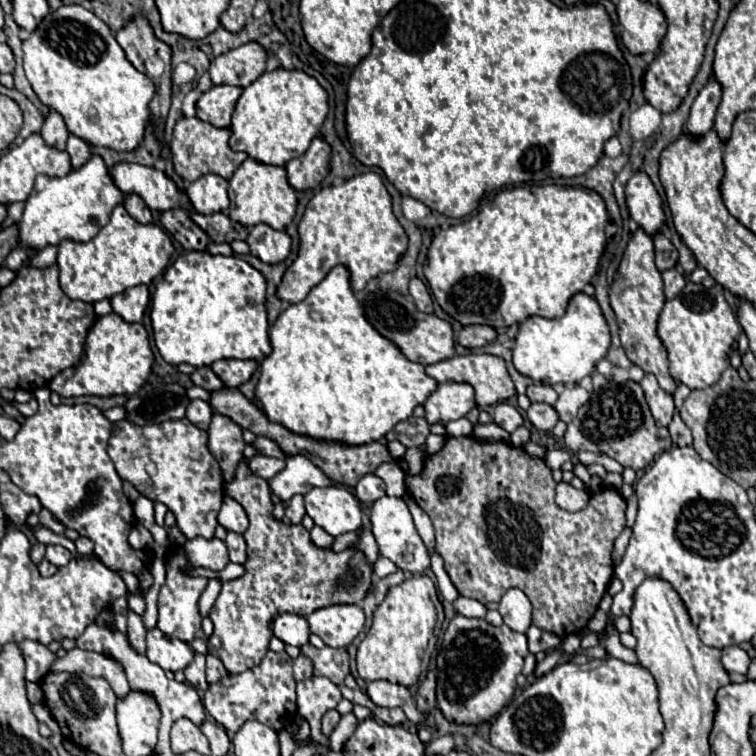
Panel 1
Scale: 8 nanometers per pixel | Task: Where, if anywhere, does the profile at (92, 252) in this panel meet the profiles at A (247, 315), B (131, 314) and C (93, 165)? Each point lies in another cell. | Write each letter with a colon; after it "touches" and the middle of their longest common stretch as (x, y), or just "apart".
A: touches (166, 267)
B: touches (128, 288)
C: touches (97, 231)

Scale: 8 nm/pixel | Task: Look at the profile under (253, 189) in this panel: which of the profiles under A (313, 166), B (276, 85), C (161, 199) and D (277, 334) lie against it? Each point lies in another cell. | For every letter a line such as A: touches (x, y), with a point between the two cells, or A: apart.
A: touches (288, 182)
B: touches (265, 163)
C: apart
D: apart

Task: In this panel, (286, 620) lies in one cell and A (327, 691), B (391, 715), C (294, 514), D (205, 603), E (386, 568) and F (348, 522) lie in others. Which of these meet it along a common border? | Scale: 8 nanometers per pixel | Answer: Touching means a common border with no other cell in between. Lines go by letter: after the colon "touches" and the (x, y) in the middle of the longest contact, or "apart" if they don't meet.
A: apart
B: apart
C: apart
D: apart
E: apart
F: apart

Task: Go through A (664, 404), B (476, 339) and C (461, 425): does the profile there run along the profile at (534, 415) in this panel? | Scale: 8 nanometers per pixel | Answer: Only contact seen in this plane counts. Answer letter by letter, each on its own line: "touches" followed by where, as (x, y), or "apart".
A: apart
B: apart
C: apart

